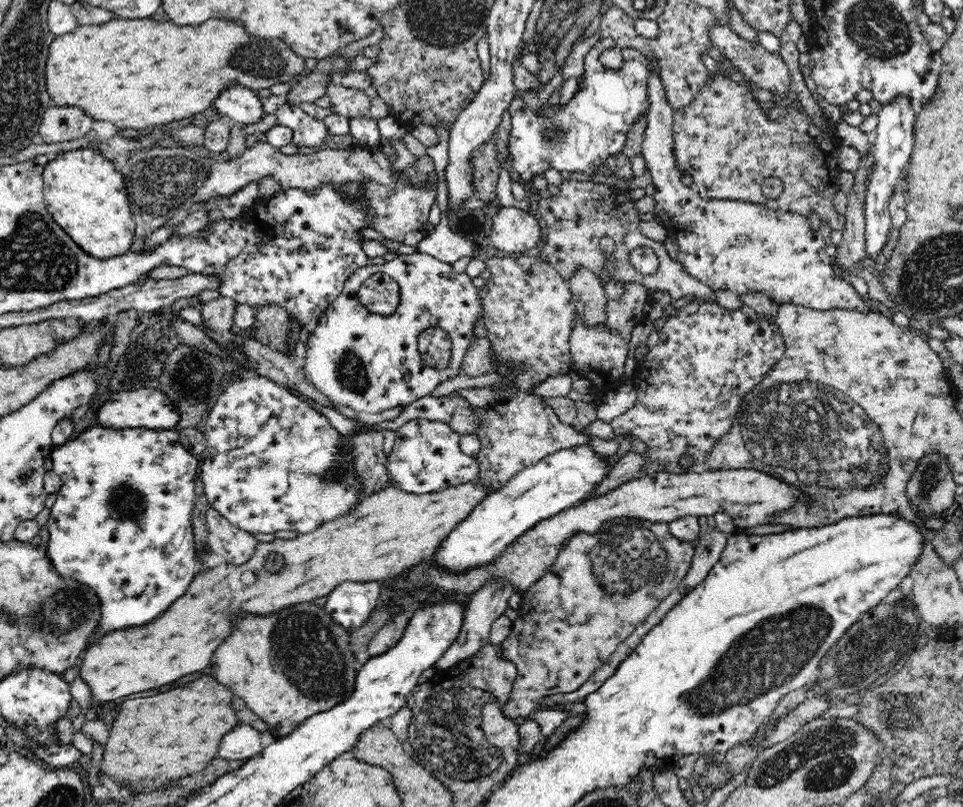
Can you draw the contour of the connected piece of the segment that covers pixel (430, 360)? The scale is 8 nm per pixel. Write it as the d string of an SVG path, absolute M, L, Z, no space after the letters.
M439 328L424 330L418 338L418 348L424 364L433 368L446 368L450 360L451 340Z

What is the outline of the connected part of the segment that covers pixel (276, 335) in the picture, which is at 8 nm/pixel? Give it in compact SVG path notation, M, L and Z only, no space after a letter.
M266 304L255 309L256 320L266 328L269 344L278 352L286 355L288 352L288 332L290 332L290 317L284 308Z

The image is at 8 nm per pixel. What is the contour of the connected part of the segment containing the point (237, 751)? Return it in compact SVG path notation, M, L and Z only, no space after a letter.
M238 724L222 737L218 756L230 761L248 761L263 752L266 741L253 726Z

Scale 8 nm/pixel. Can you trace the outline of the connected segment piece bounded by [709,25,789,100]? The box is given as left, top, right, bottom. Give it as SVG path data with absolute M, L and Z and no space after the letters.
M714 25L709 28L711 44L732 61L732 66L740 70L745 78L754 82L755 86L778 93L780 100L789 91L789 70L781 54L772 54L756 41L744 40L738 36L728 25Z

